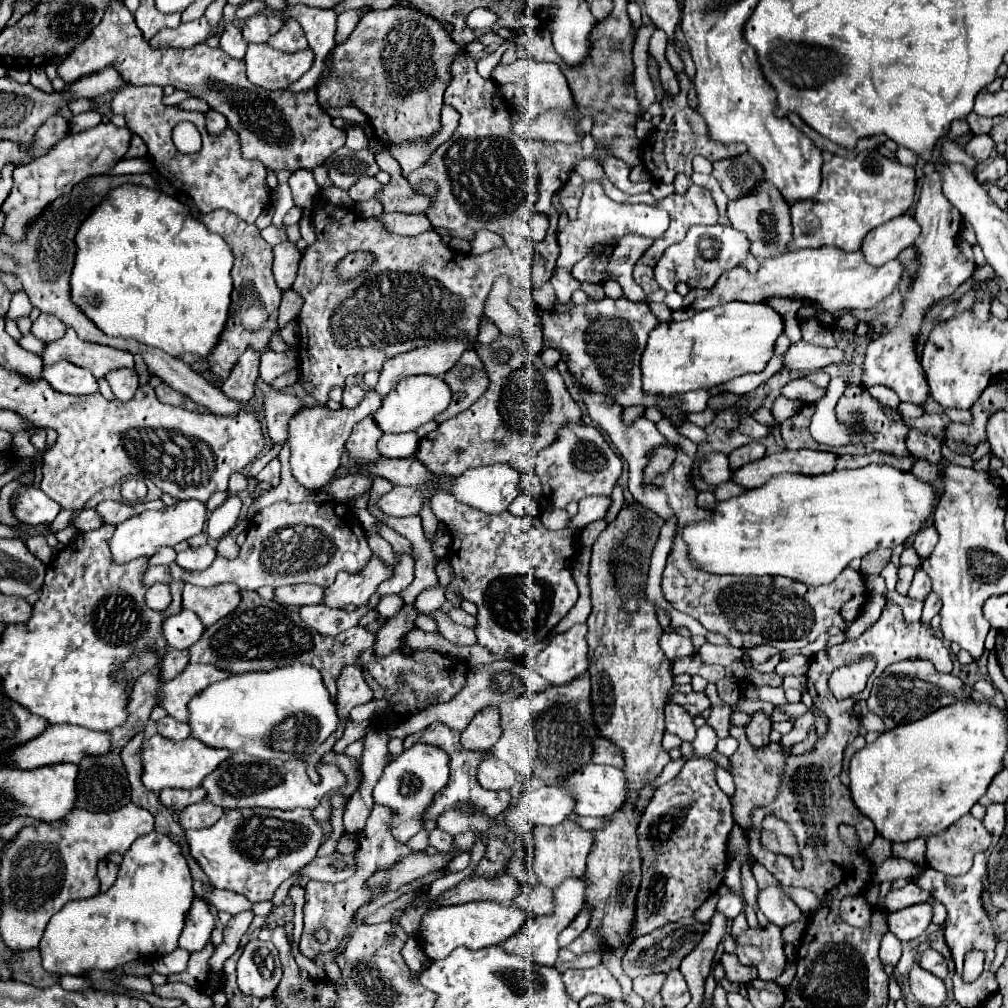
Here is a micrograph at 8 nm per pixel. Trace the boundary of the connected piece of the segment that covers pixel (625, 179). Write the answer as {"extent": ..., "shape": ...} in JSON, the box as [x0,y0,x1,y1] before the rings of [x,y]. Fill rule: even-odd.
{"extent":[603,156,653,194],"shape":[[[611,156],[611,160],[603,160],[603,170],[605,170],[607,178],[615,184],[615,188],[619,188],[625,194],[645,194],[645,192],[649,192],[649,188],[653,184],[653,182],[639,182],[639,184],[631,182],[629,180],[631,168],[627,164],[623,164],[623,160],[613,158],[613,156]]]}

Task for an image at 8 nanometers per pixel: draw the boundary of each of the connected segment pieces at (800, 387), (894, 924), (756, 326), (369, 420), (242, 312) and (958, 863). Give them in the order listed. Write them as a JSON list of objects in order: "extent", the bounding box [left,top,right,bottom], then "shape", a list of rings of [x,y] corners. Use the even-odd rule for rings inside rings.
[{"extent":[781,380,823,402],"shape":[[[793,380],[793,382],[789,382],[789,384],[785,384],[785,386],[781,388],[781,394],[783,394],[785,398],[791,398],[791,400],[799,398],[799,400],[815,402],[815,400],[819,400],[819,396],[823,394],[823,390],[821,390],[821,388],[815,388],[815,386],[809,384],[807,380]]]},{"extent":[889,902,933,940],"shape":[[[929,902],[915,904],[903,910],[897,910],[889,914],[889,930],[899,938],[899,940],[913,940],[919,934],[925,932],[933,916],[933,906]]]},{"extent":[641,302,783,396],"shape":[[[729,302],[701,310],[683,322],[659,324],[651,330],[641,358],[643,390],[665,396],[683,394],[697,388],[713,388],[743,374],[761,372],[773,356],[775,340],[783,332],[783,316],[763,302]]]},{"extent":[345,416,383,462],"shape":[[[367,416],[353,426],[353,432],[345,448],[351,458],[367,458],[367,462],[373,462],[375,458],[379,458],[379,452],[375,446],[379,436],[383,436],[381,428],[375,424],[373,416]]]},{"extent":[199,210,281,380],"shape":[[[227,210],[201,214],[199,220],[207,226],[209,232],[221,234],[221,238],[229,244],[235,256],[235,266],[233,266],[235,286],[233,286],[233,296],[229,306],[229,320],[225,326],[225,332],[221,334],[219,346],[215,346],[215,350],[207,356],[211,370],[225,380],[233,364],[249,346],[259,352],[267,350],[269,336],[277,330],[277,310],[281,302],[281,290],[275,286],[275,278],[271,272],[271,266],[273,266],[271,246],[261,238],[259,228],[255,224],[247,224]]]},{"extent":[925,814,991,876],"shape":[[[971,814],[951,824],[945,832],[927,838],[925,862],[939,872],[959,876],[971,868],[977,852],[985,852],[991,844],[991,834]]]}]

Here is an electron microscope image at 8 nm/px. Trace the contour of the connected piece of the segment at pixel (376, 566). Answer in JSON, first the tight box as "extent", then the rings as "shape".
{"extent":[325,554,393,608],"shape":[[[373,554],[361,572],[339,572],[333,586],[327,588],[325,604],[331,608],[343,608],[345,604],[365,604],[369,596],[375,594],[375,588],[391,576],[391,570],[393,568],[389,564]]]}

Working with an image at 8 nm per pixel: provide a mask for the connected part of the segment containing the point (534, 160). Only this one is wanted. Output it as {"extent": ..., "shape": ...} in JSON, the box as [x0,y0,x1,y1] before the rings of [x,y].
{"extent":[409,52,583,280],"shape":[[[461,52],[455,56],[455,60],[449,66],[449,74],[451,74],[451,82],[445,90],[445,98],[443,102],[447,106],[453,106],[461,118],[459,118],[459,126],[453,132],[453,136],[441,144],[435,154],[417,170],[413,170],[409,174],[409,182],[413,186],[413,190],[417,188],[417,184],[421,180],[435,180],[439,184],[439,194],[437,198],[433,198],[433,206],[427,210],[427,218],[431,220],[433,226],[441,226],[451,230],[457,238],[463,240],[471,240],[473,234],[481,228],[487,228],[499,236],[505,238],[505,246],[511,248],[511,240],[509,240],[509,220],[511,220],[511,210],[519,212],[527,210],[527,212],[543,212],[549,218],[549,228],[547,228],[547,236],[543,242],[529,242],[529,246],[533,244],[533,254],[539,252],[539,258],[543,258],[543,264],[547,262],[547,280],[551,278],[551,272],[555,268],[555,260],[559,254],[559,244],[557,244],[557,210],[553,208],[553,196],[557,194],[557,190],[567,182],[569,172],[573,170],[573,162],[577,158],[583,158],[581,152],[581,144],[543,144],[543,142],[525,142],[519,136],[515,136],[511,132],[511,120],[513,120],[513,112],[509,110],[509,106],[503,100],[493,100],[493,92],[495,92],[495,82],[493,80],[485,80],[477,74],[475,70],[475,60],[467,54]]]}

